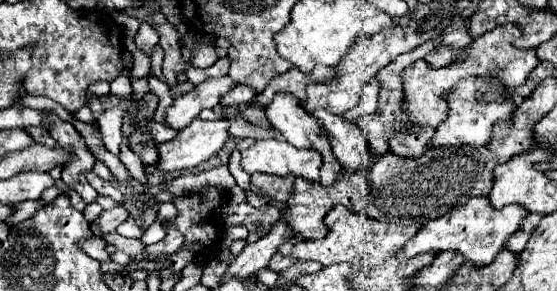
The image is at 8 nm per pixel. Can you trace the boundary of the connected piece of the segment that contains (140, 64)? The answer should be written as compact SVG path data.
M123 37L123 45L125 45L125 49L135 59L133 61L133 71L131 71L133 77L145 77L149 73L149 55L135 45L135 39L133 37Z

